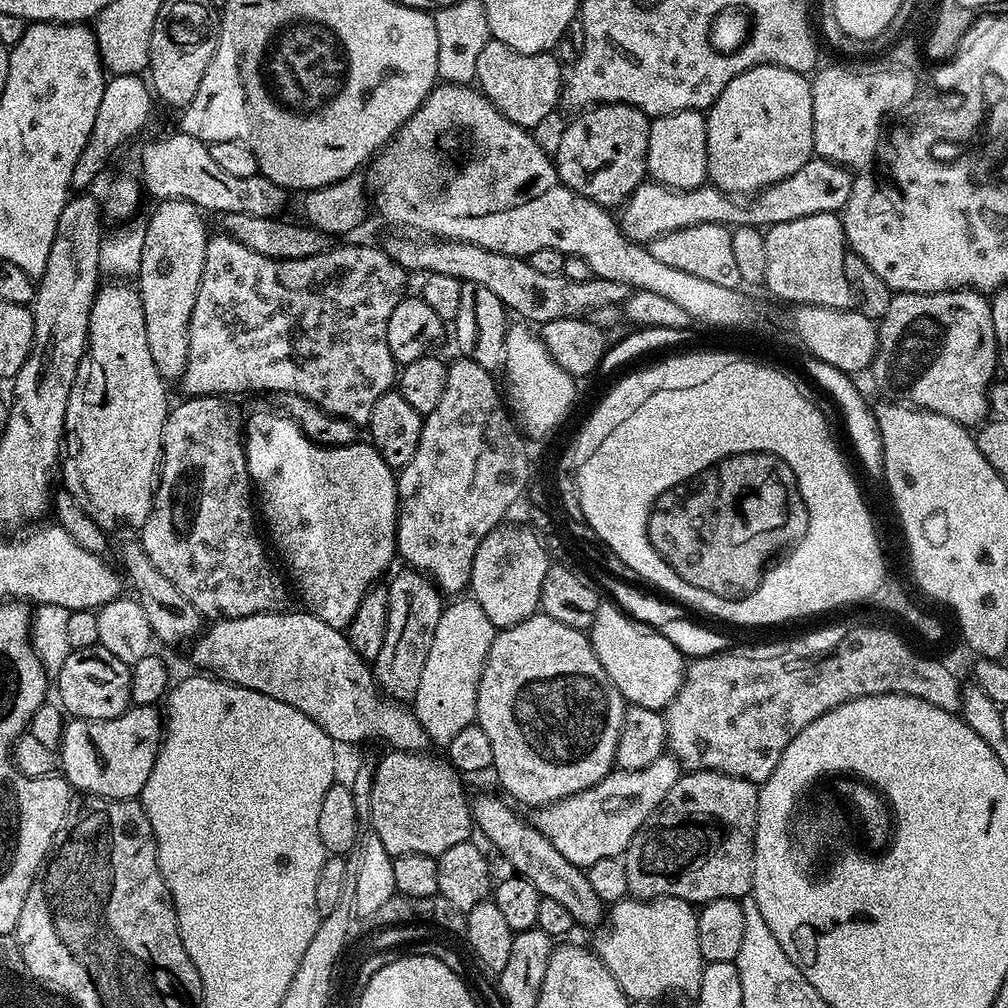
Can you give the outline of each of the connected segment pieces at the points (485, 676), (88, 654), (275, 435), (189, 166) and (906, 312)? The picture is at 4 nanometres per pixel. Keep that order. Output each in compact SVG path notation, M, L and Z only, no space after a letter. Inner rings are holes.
M535 614L518 622L517 625L497 631L478 682L475 723L480 724L482 730L486 730L486 738L490 738L490 747L494 749L492 768L494 773L496 772L497 778L500 779L501 786L509 792L507 795L513 801L521 800L524 804L532 804L531 806L553 804L562 798L573 796L602 782L602 778L606 778L608 773L613 771L616 762L618 738L620 731L624 729L625 711L624 696L618 690L618 686L614 686L614 682L610 682L610 674L606 674L606 670L602 670L602 662L598 662L598 658L594 654L591 639L581 629L571 628L543 614Z
M102 647L74 648L68 653L68 657L62 662L59 672L54 676L54 692L57 692L58 703L69 717L77 720L109 720L118 718L132 704L132 669L126 662L114 658L110 650Z
M268 408L258 409L249 420L247 417L242 435L248 477L252 479L263 527L266 532L268 527L281 558L288 563L300 587L303 607L313 616L322 618L326 626L347 629L364 595L398 556L396 516L400 512L400 496L396 493L397 473L371 443L357 442L337 448L315 444L291 415L284 413L283 416Z
M185 132L148 143L140 152L140 177L143 189L158 200L186 200L201 211L254 214L255 217L277 217L286 202L287 191L259 174L233 177L220 169L211 157L208 145Z
M953 288L951 292L898 292L890 302L889 309L878 324L876 338L876 353L872 359L870 375L876 379L876 384L884 392L889 392L889 397L899 398L909 405L922 408L926 412L937 412L954 422L965 426L979 426L989 419L988 390L994 383L992 375L998 372L998 349L994 338L994 318L989 297L985 293L974 288Z

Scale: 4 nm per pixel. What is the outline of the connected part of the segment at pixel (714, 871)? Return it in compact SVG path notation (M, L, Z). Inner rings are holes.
M688 772L681 775L674 786L670 786L670 794L662 798L658 810L646 818L646 822L634 834L630 846L622 857L626 866L626 882L628 883L629 893L638 900L657 900L658 898L682 898L693 906L703 906L716 899L734 899L739 901L747 897L752 891L752 879L754 878L754 838L756 837L756 827L758 826L758 798L760 789L757 785L751 784L746 778L738 778L730 774L721 772Z

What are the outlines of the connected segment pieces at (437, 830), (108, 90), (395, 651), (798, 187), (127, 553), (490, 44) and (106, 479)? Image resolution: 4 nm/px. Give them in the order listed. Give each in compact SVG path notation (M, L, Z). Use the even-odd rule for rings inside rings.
M385 751L372 773L371 831L382 838L392 857L402 854L441 856L450 846L474 832L470 796L464 793L461 773L447 759L435 760L418 752Z
M139 75L115 76L104 85L102 103L98 106L98 118L94 118L94 130L74 166L71 187L76 190L88 190L96 180L96 175L104 168L104 163L111 156L112 151L123 140L136 136L144 128L144 123L152 116L152 100L154 96L146 87L145 81Z
M403 570L386 584L388 589L388 617L386 638L382 650L374 662L376 687L389 700L415 701L418 685L422 683L422 669L426 666L426 654L430 654L430 642L434 642L434 630L438 630L438 618L446 607L442 593L429 576L415 570Z
M813 158L806 162L806 166L802 166L802 170L794 170L790 178L747 198L737 198L733 193L723 192L715 186L677 192L664 184L645 182L639 184L624 201L618 212L618 223L624 235L643 245L658 239L662 234L699 224L749 224L764 230L773 224L794 222L794 218L806 218L810 214L839 213L848 205L853 179L853 173L844 165L835 164L832 160Z
M138 542L126 545L120 552L120 560L124 563L123 571L126 573L127 583L129 580L136 587L135 595L142 610L146 610L146 618L150 618L153 637L164 644L191 641L201 631L202 617L200 611L184 597L182 590L178 590L178 586L174 586L174 582L170 582L170 578L165 578L162 570L158 570L154 562L150 562L146 550Z
M489 39L482 46L478 58L475 83L497 112L510 122L529 130L536 127L555 110L562 100L562 85L566 76L562 65L551 51L538 54L522 54L500 40Z
M104 282L96 290L94 306L90 310L90 326L88 327L88 351L85 352L82 362L78 366L78 374L74 378L74 386L70 390L70 402L66 402L66 418L64 419L64 443L62 445L62 476L64 472L63 491L72 495L94 518L96 525L104 529L105 533L120 532L123 528L139 530L143 528L146 518L152 509L152 498L158 483L158 469L160 457L164 450L164 427L170 411L166 382L158 374L158 366L154 366L154 358L150 355L150 346L146 342L146 314L142 314L142 302L139 291L132 288L128 282Z

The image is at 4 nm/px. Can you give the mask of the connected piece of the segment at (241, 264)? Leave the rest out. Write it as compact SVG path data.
M231 234L219 235L209 235L202 282L198 298L194 302L192 323L188 326L188 361L184 367L184 375L178 381L179 387L184 387L183 395L232 398L235 392L288 392L289 397L301 396L322 406L322 410L326 410L332 416L346 418L357 426L367 425L370 414L374 414L374 406L378 406L378 398L393 391L398 380L398 365L390 354L390 342L386 342L386 325L390 322L390 314L394 314L395 308L398 307L398 302L402 302L409 291L410 276L406 269L398 266L398 262L392 260L380 246L367 248L364 244L348 244L345 248L333 246L314 258L275 260L248 248Z

